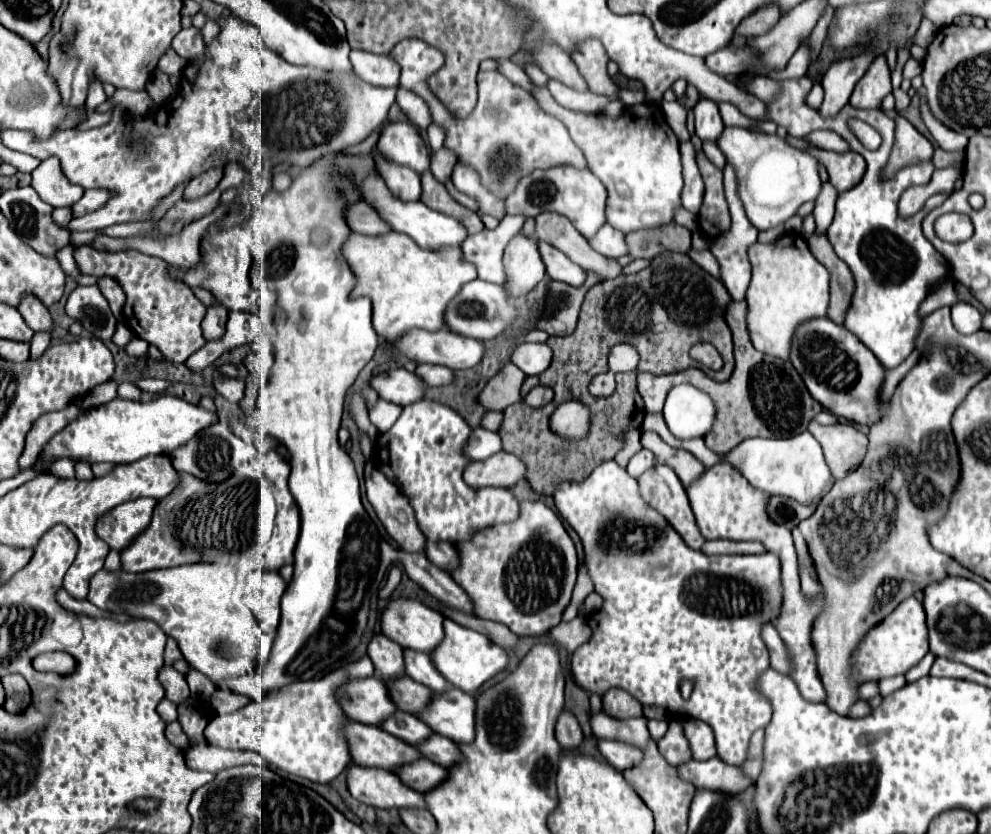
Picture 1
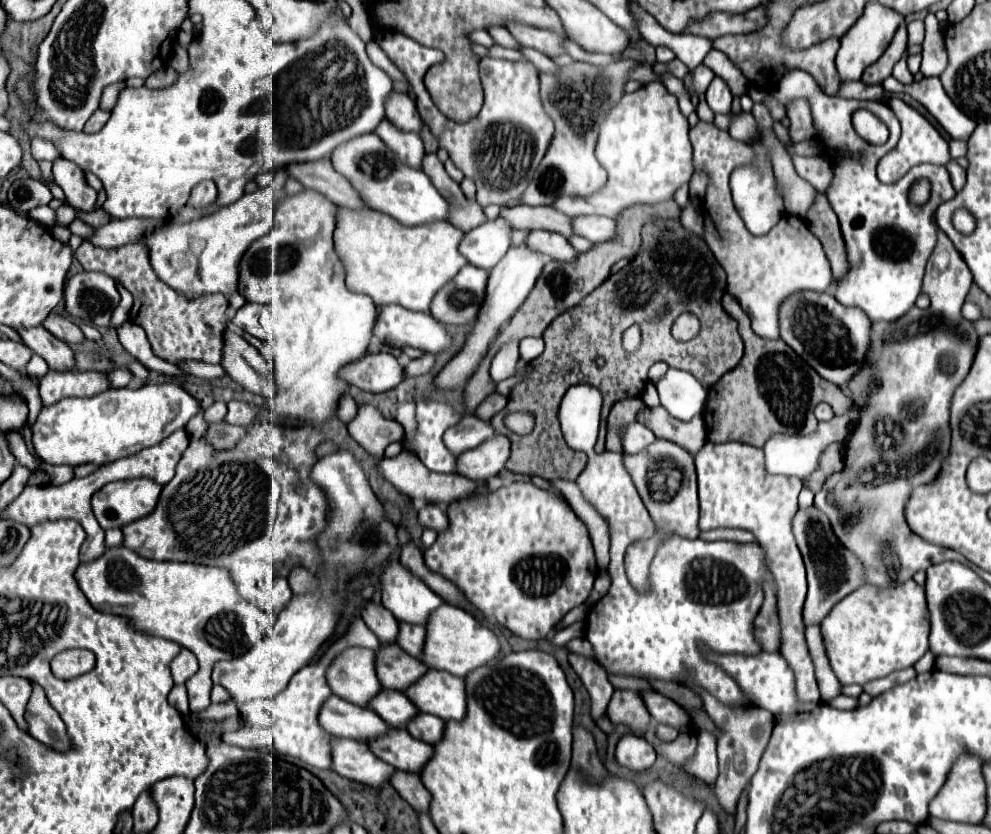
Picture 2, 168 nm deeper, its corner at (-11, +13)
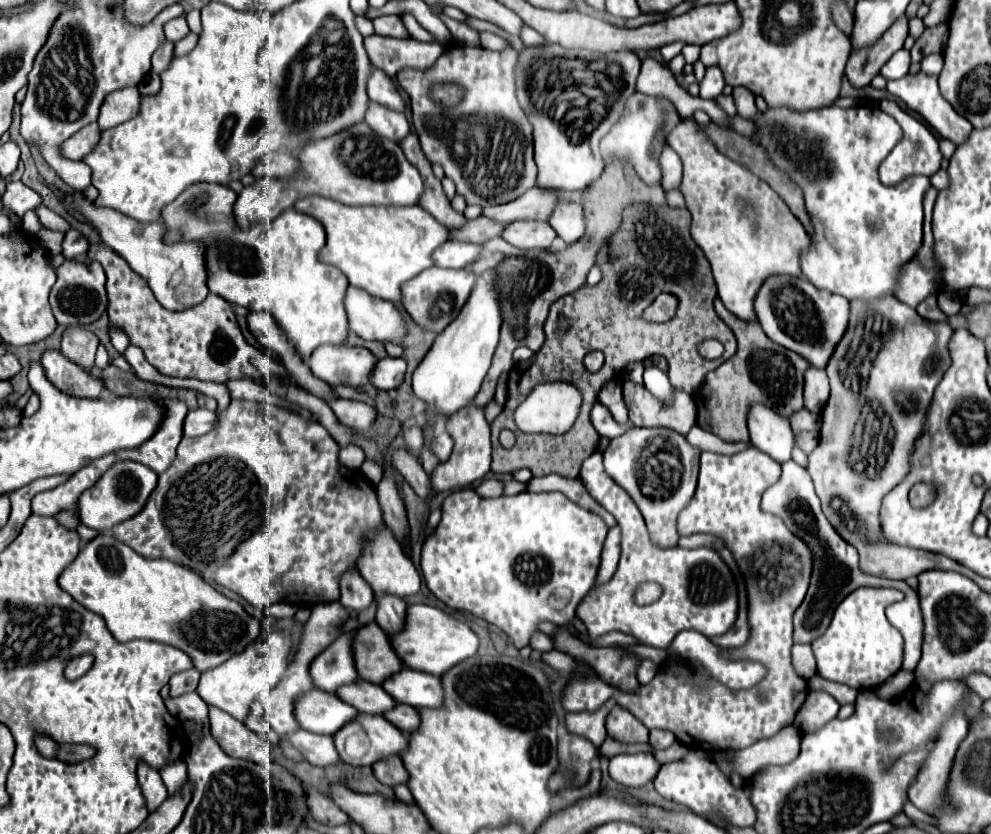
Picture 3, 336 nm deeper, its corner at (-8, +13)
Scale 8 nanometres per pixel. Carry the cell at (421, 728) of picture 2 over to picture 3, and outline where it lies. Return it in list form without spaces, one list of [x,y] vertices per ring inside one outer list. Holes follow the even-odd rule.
[[[396,704],[396,708],[392,708],[392,712],[388,712],[388,716],[384,716],[388,722],[396,724],[396,728],[400,728],[402,732],[410,734],[418,728],[420,724],[420,716],[418,710],[408,706],[408,704]]]

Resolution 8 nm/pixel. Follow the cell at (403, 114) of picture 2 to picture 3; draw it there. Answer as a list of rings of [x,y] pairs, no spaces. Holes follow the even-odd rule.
[[[372,66],[372,74],[368,78],[366,92],[372,102],[384,104],[396,112],[404,112],[404,100],[400,98],[392,78],[386,72],[380,72],[376,66]]]

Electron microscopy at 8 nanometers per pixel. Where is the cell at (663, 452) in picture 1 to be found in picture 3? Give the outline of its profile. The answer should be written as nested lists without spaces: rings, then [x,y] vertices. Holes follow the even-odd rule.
[[[626,380],[624,394],[632,426],[662,426],[680,434],[688,434],[688,430],[696,424],[696,406],[692,396],[686,392],[674,390],[672,404],[666,406],[662,400],[656,400],[656,396],[652,396],[642,384]]]

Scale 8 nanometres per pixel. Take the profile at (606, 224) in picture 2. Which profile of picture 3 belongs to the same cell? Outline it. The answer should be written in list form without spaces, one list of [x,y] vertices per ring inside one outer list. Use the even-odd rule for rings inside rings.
[[[560,200],[560,204],[556,204],[556,208],[552,210],[548,222],[566,244],[580,240],[584,234],[584,216],[582,208],[576,202]]]

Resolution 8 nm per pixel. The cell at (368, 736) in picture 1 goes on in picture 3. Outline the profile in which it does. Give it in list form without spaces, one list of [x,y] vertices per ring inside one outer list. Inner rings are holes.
[[[312,688],[312,692],[304,692],[304,696],[296,700],[296,722],[308,732],[336,734],[356,716],[356,708],[342,702],[336,694],[324,690]]]

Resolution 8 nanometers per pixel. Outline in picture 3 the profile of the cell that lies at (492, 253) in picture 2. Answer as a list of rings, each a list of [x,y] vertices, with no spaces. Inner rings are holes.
[[[448,240],[436,252],[432,252],[434,266],[440,268],[468,268],[478,256],[480,256],[482,246],[478,244],[466,244],[466,242],[456,242]]]

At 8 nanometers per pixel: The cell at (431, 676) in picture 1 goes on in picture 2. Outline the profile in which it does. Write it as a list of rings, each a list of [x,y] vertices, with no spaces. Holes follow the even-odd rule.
[[[399,624],[399,640],[397,644],[411,654],[413,658],[421,660],[423,658],[423,648],[425,648],[425,628],[417,624]]]

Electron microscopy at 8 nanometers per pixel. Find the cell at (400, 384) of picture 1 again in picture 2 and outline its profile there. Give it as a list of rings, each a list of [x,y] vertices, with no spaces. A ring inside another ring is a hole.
[[[367,354],[341,370],[349,384],[367,392],[385,392],[403,382],[405,370],[393,354]]]

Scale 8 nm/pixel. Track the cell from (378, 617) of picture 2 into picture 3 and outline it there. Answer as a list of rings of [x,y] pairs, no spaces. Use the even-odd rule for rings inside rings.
[[[348,570],[340,578],[340,604],[350,612],[366,610],[374,600],[374,592],[368,582],[356,572]]]

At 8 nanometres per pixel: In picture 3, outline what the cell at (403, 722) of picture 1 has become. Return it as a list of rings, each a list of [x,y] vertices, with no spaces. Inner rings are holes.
[[[360,680],[360,684],[348,684],[348,688],[340,688],[336,696],[346,704],[352,704],[358,712],[366,714],[384,714],[396,704],[382,686],[368,684],[366,680]]]

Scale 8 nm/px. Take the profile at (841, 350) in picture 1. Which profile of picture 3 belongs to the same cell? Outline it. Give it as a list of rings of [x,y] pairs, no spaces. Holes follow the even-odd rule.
[[[770,276],[756,294],[756,318],[772,342],[798,352],[816,368],[826,368],[848,324],[848,300],[816,288],[804,276]]]

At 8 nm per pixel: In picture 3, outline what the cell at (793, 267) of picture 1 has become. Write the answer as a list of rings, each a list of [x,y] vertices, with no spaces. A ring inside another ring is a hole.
[[[694,118],[682,120],[666,138],[666,142],[680,156],[684,166],[684,176],[680,182],[680,192],[686,200],[686,208],[692,214],[692,238],[706,254],[712,274],[718,286],[718,298],[722,304],[742,320],[756,320],[754,316],[754,296],[762,282],[772,274],[800,276],[800,252],[808,246],[808,234],[800,220],[788,210],[784,200],[758,176],[754,176],[744,166],[728,160],[716,150],[716,146],[698,132]]]

